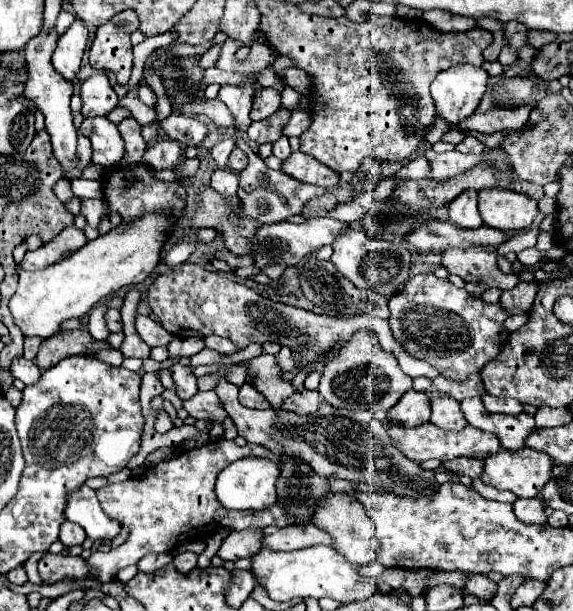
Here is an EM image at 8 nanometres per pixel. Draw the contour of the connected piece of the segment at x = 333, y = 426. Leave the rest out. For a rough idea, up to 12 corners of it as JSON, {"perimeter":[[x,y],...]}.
{"perimeter":[[218,370],[238,434],[274,456],[406,498],[440,484],[366,410],[250,410]]}

